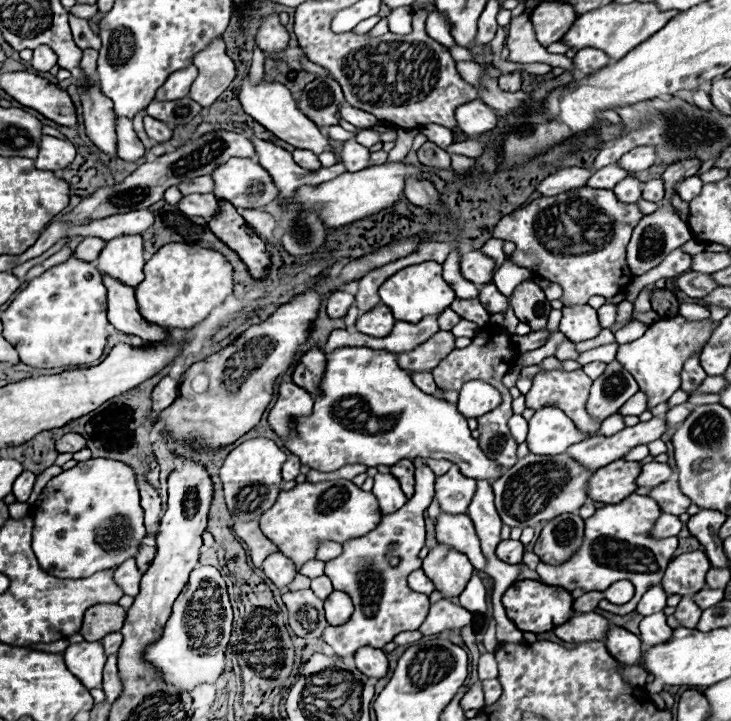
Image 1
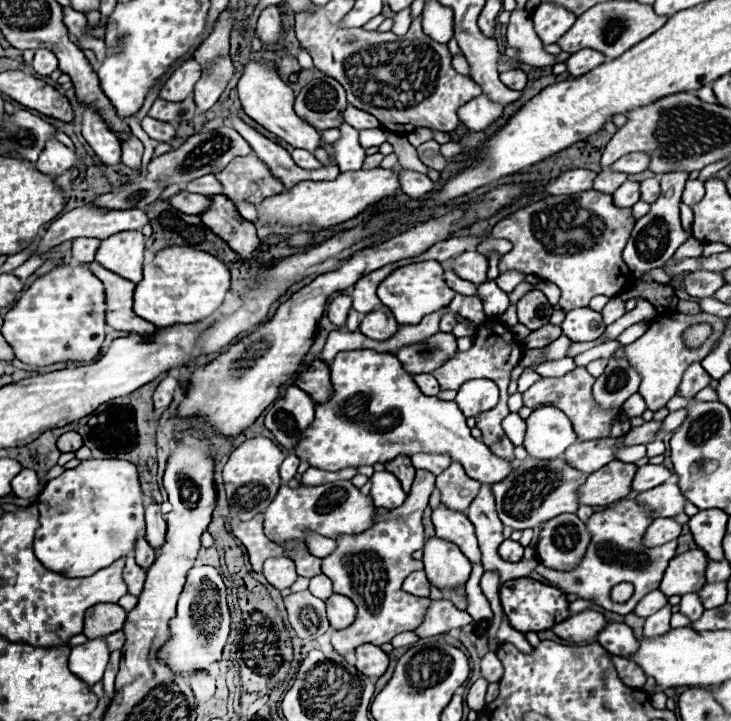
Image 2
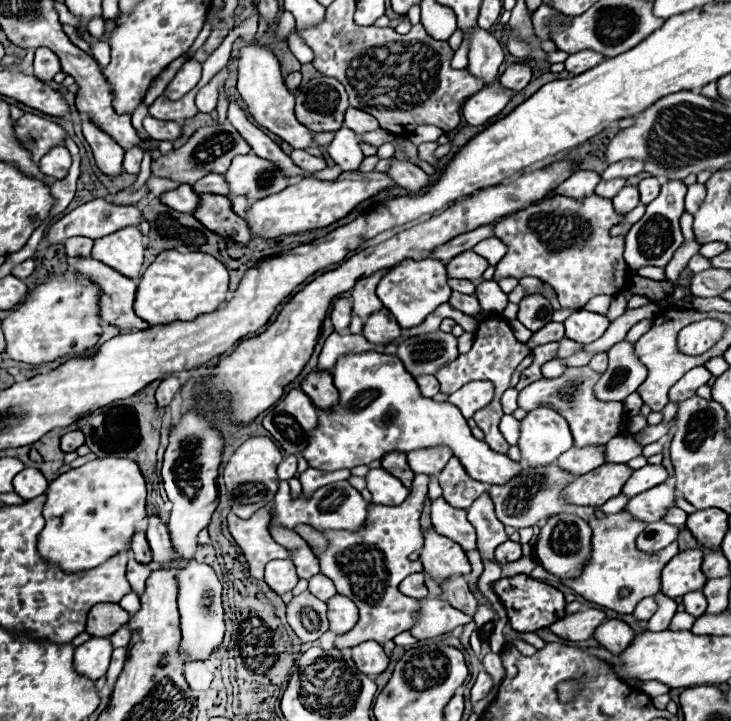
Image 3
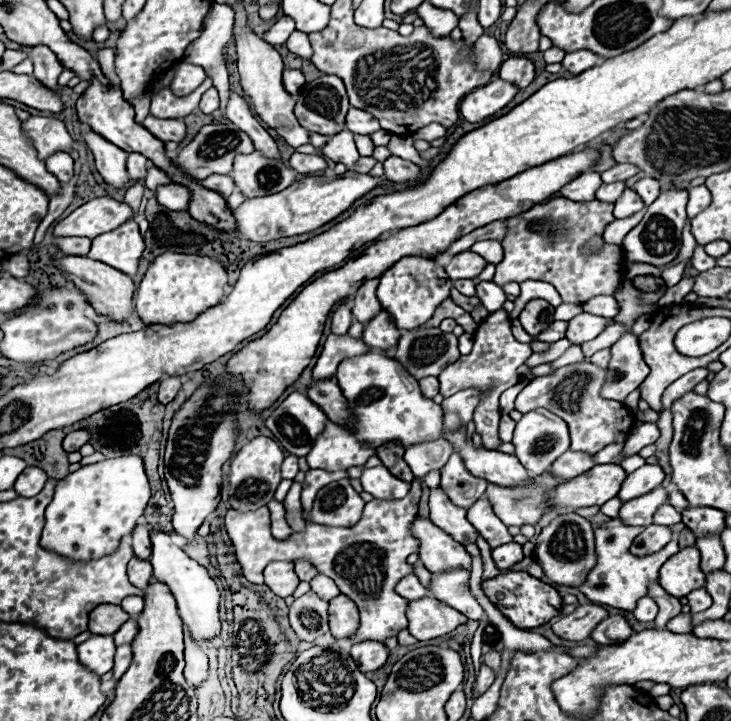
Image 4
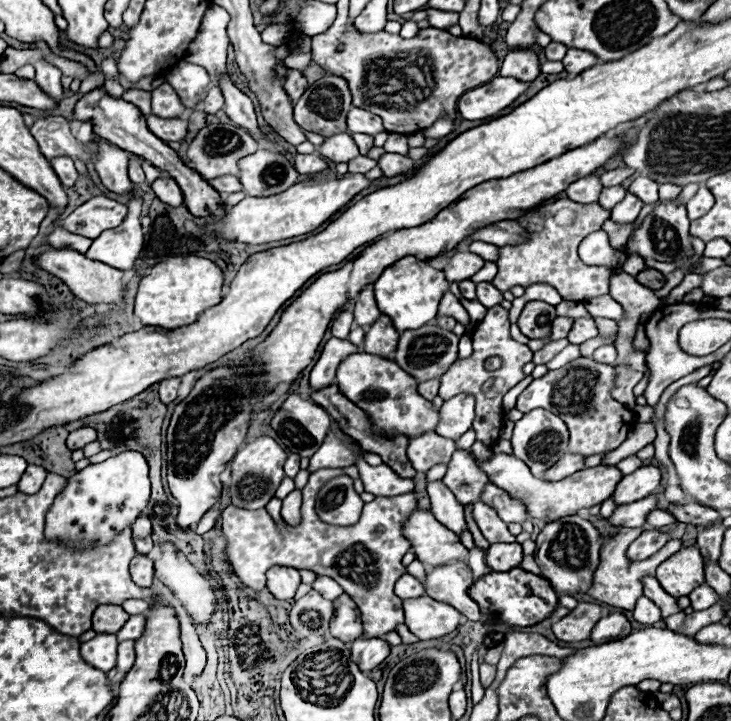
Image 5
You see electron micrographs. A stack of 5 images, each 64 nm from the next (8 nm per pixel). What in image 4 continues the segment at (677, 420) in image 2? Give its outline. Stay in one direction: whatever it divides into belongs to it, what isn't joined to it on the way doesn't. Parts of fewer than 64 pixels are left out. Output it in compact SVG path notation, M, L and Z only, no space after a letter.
M652 422L640 424L638 428L634 428L628 434L628 438L624 442L624 448L622 448L622 456L626 458L626 456L632 456L632 454L638 454L644 446L654 444L658 440L658 436L660 436L660 432L658 432L656 424L652 424Z

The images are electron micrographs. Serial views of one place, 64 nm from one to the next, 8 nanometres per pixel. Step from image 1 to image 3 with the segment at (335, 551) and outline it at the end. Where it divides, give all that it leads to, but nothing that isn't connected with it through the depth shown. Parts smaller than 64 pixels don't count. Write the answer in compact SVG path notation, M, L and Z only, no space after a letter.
M298 524L296 528L294 528L304 540L308 540L310 544L312 544L312 548L318 548L318 550L322 550L322 548L326 548L326 540L322 542L322 536L312 528L312 526L306 526L306 524Z

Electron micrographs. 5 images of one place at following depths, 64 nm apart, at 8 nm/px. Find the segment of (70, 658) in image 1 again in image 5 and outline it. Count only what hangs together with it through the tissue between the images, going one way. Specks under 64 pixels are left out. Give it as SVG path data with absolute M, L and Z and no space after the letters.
M96 634L92 640L84 642L80 648L82 658L94 668L100 668L104 672L116 666L116 650L118 650L116 634Z

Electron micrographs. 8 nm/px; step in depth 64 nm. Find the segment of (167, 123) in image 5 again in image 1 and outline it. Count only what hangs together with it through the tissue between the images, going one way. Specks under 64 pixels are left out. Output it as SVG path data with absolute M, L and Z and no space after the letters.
M144 116L144 130L156 142L168 142L172 138L172 128L160 120Z

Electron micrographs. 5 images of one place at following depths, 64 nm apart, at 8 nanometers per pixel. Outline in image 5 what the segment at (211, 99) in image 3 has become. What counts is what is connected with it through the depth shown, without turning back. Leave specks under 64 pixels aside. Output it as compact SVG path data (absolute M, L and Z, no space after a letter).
M210 88L208 90L208 94L206 94L206 100L204 100L204 104L202 104L202 110L204 112L208 112L208 114L216 114L218 110L222 110L224 108L224 96L222 96L222 92L220 92L220 88Z

